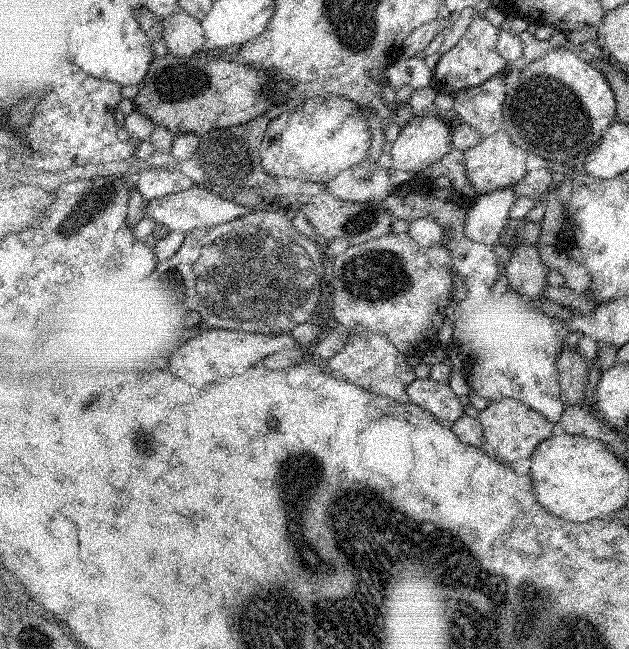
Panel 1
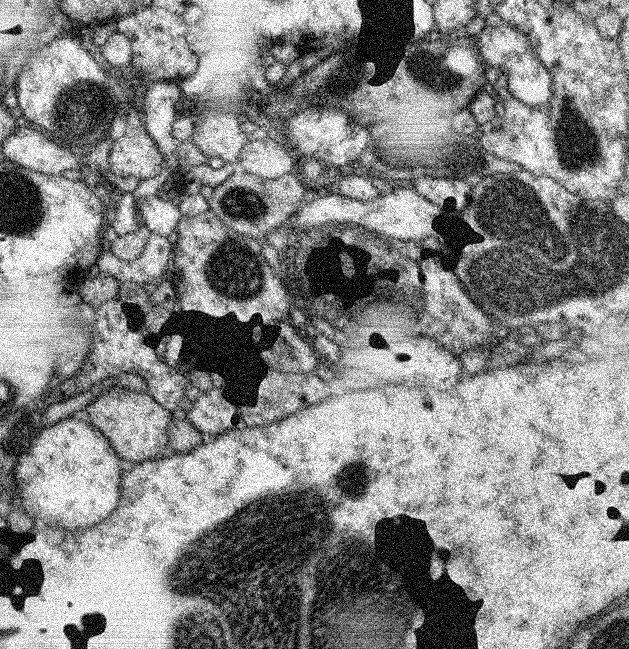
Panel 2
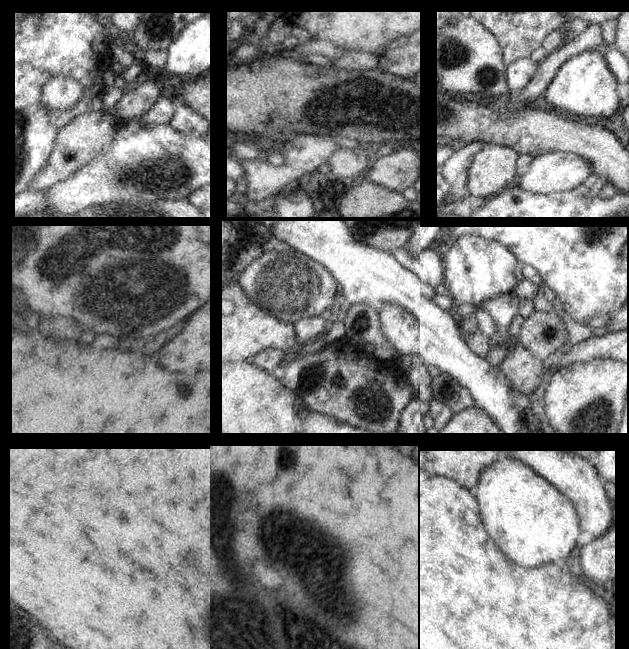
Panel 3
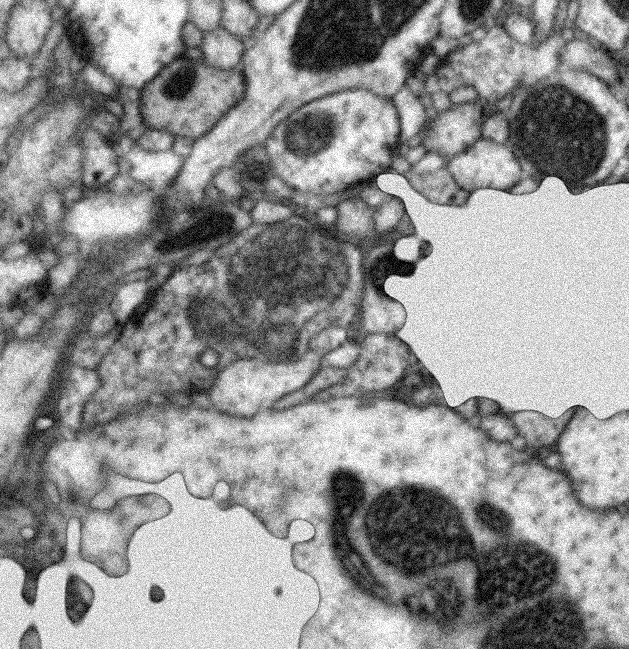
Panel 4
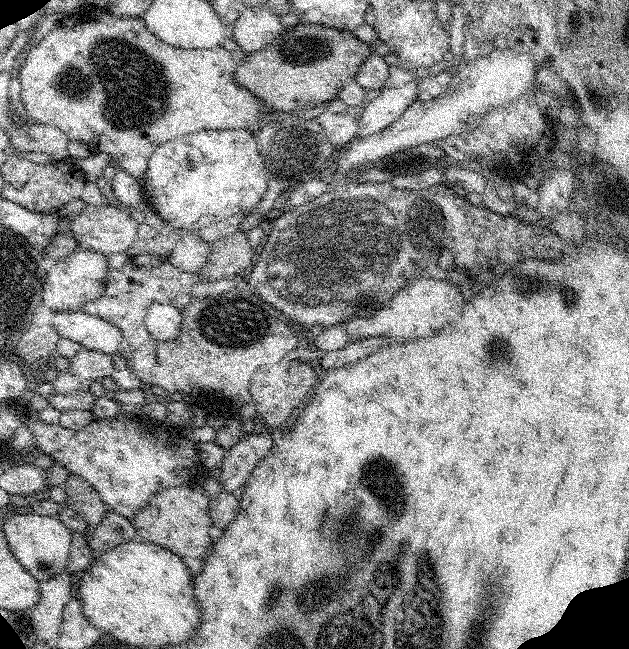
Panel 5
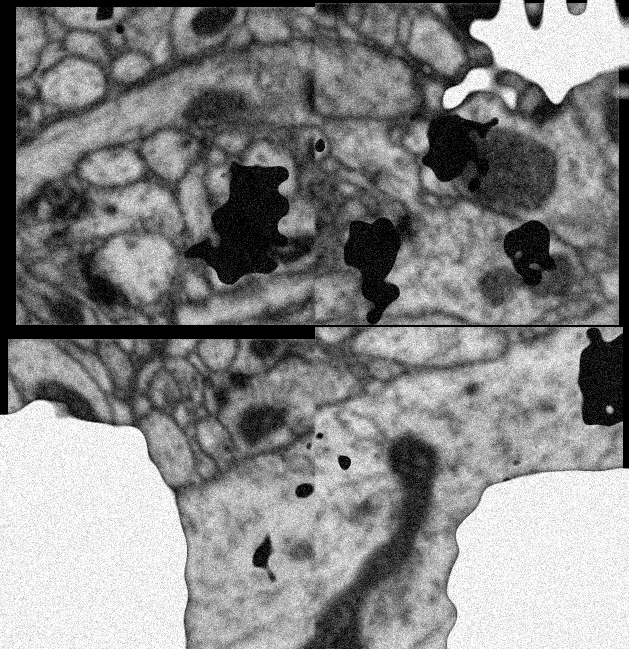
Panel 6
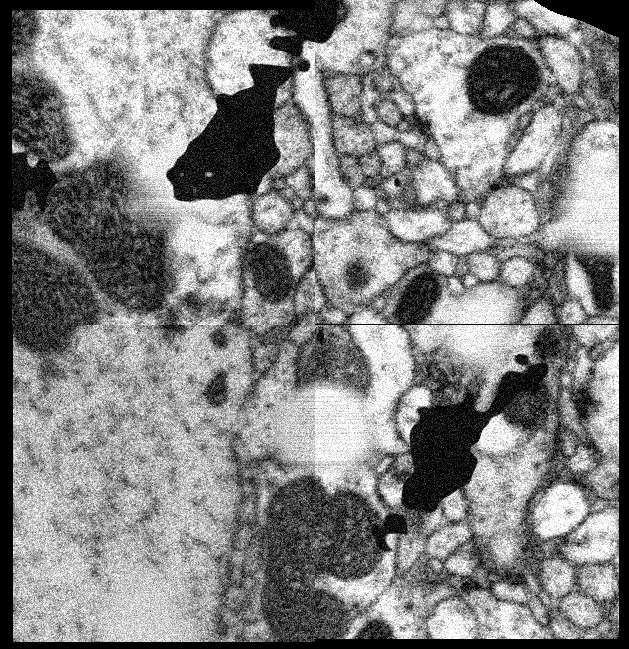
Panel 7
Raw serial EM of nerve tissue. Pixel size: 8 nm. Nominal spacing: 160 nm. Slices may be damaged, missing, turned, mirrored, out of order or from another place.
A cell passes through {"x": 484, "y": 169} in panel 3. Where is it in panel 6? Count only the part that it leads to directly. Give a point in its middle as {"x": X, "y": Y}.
{"x": 166, "y": 154}

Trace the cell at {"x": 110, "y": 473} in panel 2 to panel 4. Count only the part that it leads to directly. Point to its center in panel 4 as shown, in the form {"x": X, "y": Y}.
{"x": 613, "y": 450}

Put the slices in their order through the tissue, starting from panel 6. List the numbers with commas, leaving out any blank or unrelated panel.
6, 3, 7, 2, 1, 5, 4

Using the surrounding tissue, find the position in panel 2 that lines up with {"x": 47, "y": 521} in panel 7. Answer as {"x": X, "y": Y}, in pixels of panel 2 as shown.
{"x": 600, "y": 532}

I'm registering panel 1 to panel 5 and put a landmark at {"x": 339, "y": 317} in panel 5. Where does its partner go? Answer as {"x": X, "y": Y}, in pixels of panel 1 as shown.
{"x": 300, "y": 323}

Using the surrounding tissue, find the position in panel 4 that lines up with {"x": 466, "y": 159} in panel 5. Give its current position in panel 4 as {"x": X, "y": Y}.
{"x": 118, "y": 272}

